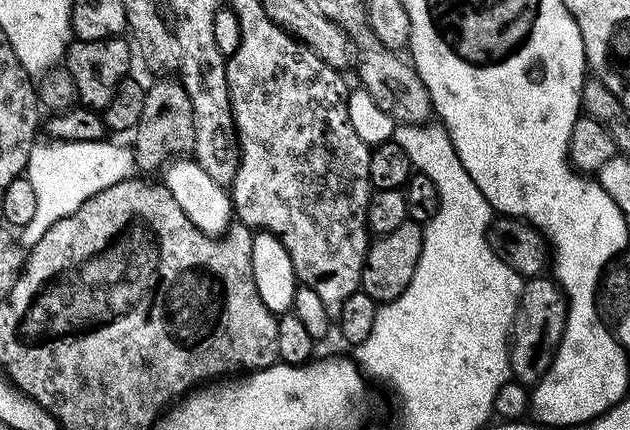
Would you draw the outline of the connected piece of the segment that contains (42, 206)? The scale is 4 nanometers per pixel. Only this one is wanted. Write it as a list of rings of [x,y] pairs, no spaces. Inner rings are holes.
[[[52,139],[51,144],[36,143],[29,154],[27,180],[33,182],[33,190],[37,194],[37,210],[33,219],[21,230],[22,243],[30,246],[36,244],[53,226],[53,222],[61,222],[73,210],[77,210],[93,194],[105,190],[122,180],[132,179],[136,171],[135,154],[130,147],[122,148],[119,144],[107,144],[103,140],[93,142],[64,142]]]

